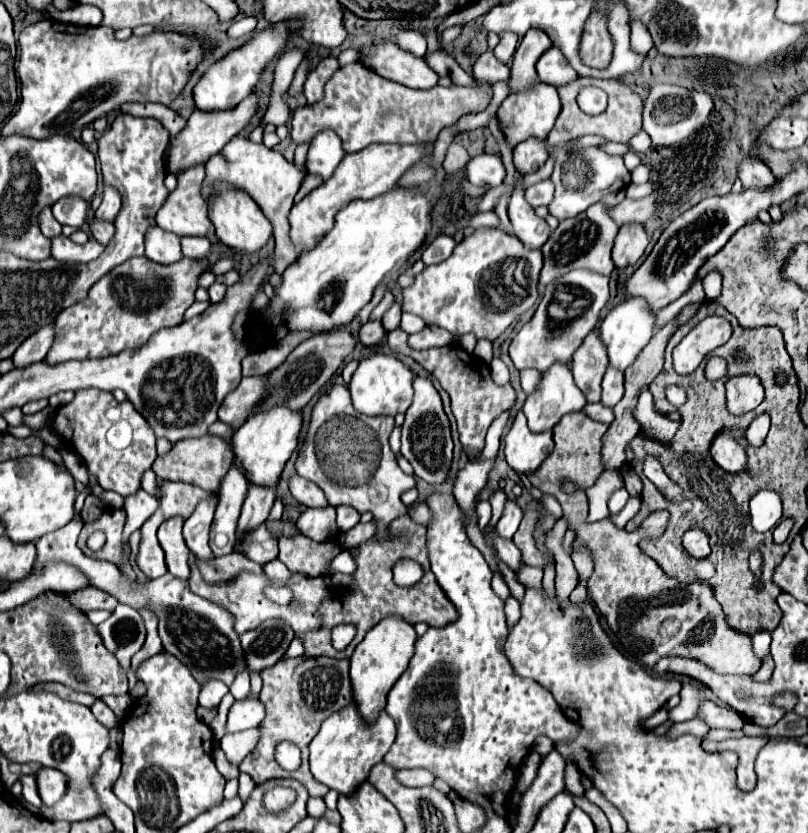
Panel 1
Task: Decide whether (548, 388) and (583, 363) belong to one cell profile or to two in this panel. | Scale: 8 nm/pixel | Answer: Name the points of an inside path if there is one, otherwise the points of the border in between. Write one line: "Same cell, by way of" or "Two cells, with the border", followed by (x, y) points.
Two cells, with the border (569, 365), (573, 374), (573, 381), (575, 382), (575, 385), (581, 390), (581, 393), (583, 393), (584, 398), (586, 399), (586, 404)

